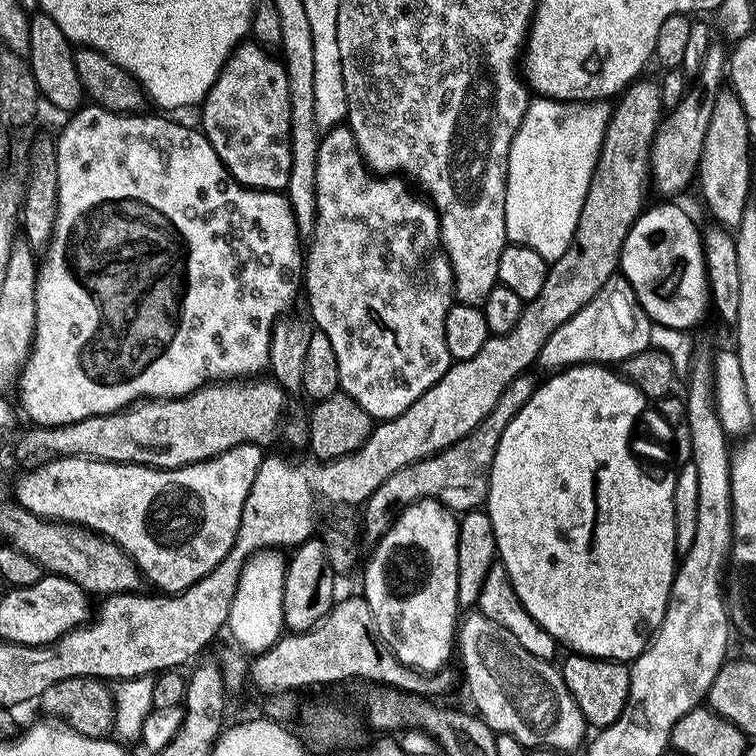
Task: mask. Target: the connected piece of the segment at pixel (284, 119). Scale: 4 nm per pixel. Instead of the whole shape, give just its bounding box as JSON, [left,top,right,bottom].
[202,42,294,193]

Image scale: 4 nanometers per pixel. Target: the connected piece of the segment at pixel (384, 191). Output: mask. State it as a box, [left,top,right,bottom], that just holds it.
[306,126,456,422]

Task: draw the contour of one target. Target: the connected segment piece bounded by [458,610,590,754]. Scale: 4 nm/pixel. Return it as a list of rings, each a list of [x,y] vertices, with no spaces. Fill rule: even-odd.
[[[478,610],[473,611],[473,616],[465,615],[458,625],[458,664],[459,660],[464,667],[463,683],[464,680],[468,683],[468,692],[472,695],[471,707],[481,720],[491,726],[493,732],[518,738],[518,742],[522,742],[522,746],[529,750],[549,748],[568,754],[585,747],[590,729],[582,710],[578,710],[578,702],[574,702],[566,686],[563,671],[555,663],[534,658],[530,650],[523,648],[506,630],[502,630],[502,626],[490,622],[490,618],[486,618]]]

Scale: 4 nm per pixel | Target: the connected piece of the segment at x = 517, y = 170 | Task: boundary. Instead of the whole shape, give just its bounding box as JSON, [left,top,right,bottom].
[506,98,613,262]

